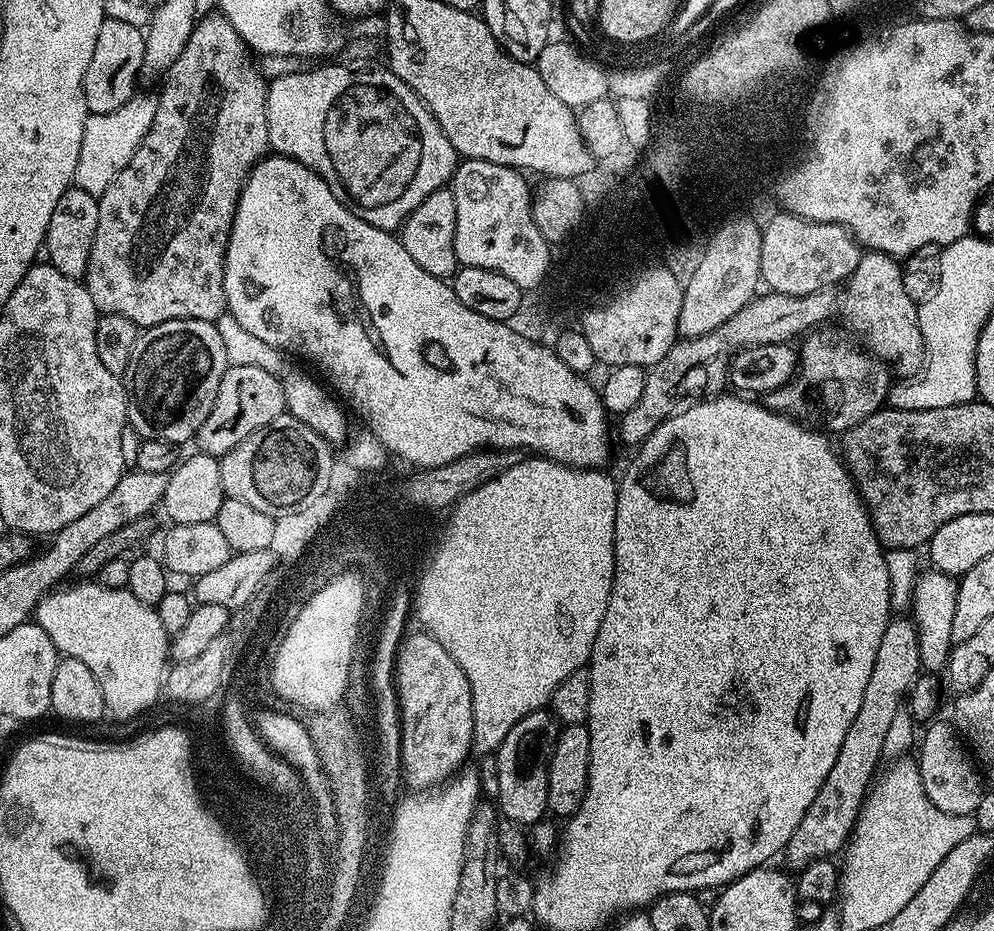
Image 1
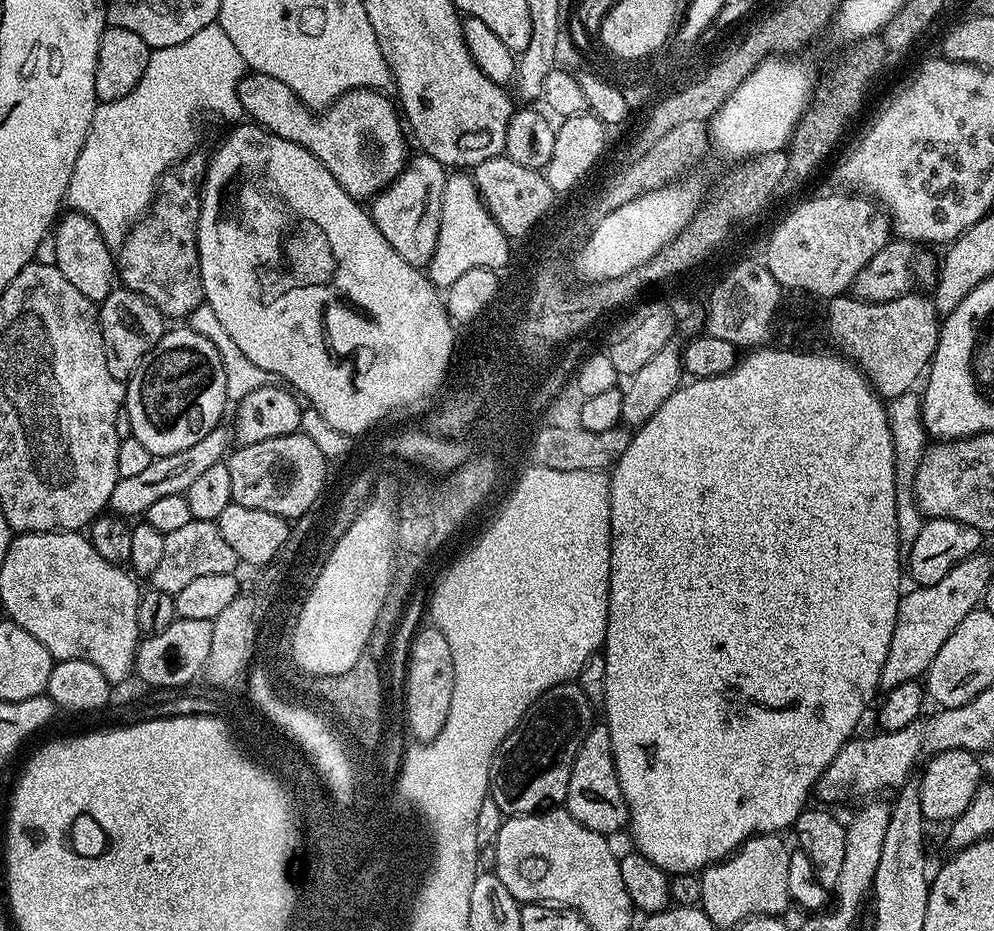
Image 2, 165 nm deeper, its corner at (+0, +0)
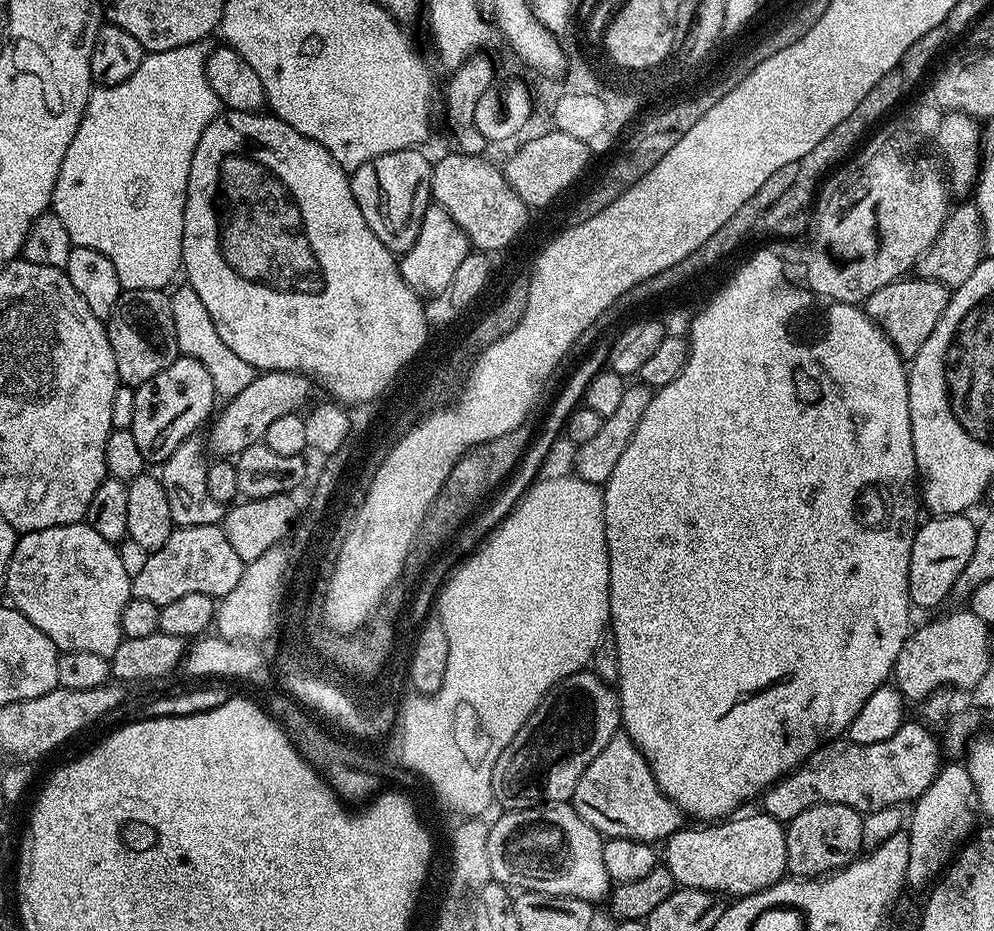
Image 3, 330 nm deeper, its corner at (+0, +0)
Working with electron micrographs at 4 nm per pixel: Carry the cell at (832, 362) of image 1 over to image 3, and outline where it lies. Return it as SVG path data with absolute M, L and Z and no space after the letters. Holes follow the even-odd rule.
M901 278L882 286L882 290L874 290L874 294L870 294L870 298L864 301L864 309L869 318L884 331L901 357L911 358L918 354L918 350L922 350L922 342L934 334L949 299L950 290L938 282Z

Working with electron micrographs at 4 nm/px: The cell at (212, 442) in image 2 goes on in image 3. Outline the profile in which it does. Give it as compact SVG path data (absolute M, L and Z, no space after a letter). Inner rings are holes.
M261 371L254 378L254 382L250 382L250 386L242 390L242 394L238 394L223 405L224 413L216 424L212 444L210 440L211 451L213 453L216 451L215 455L220 458L235 458L242 450L261 443L266 430L270 430L270 426L278 418L291 412L299 413L309 403L308 395L312 392L311 387L313 388L313 385L309 377L299 372Z

